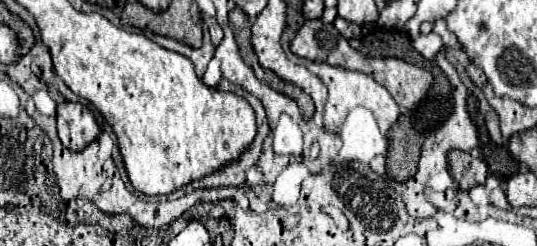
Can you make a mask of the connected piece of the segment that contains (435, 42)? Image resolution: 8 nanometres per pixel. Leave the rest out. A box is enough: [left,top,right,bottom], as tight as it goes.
[413,32,443,60]

